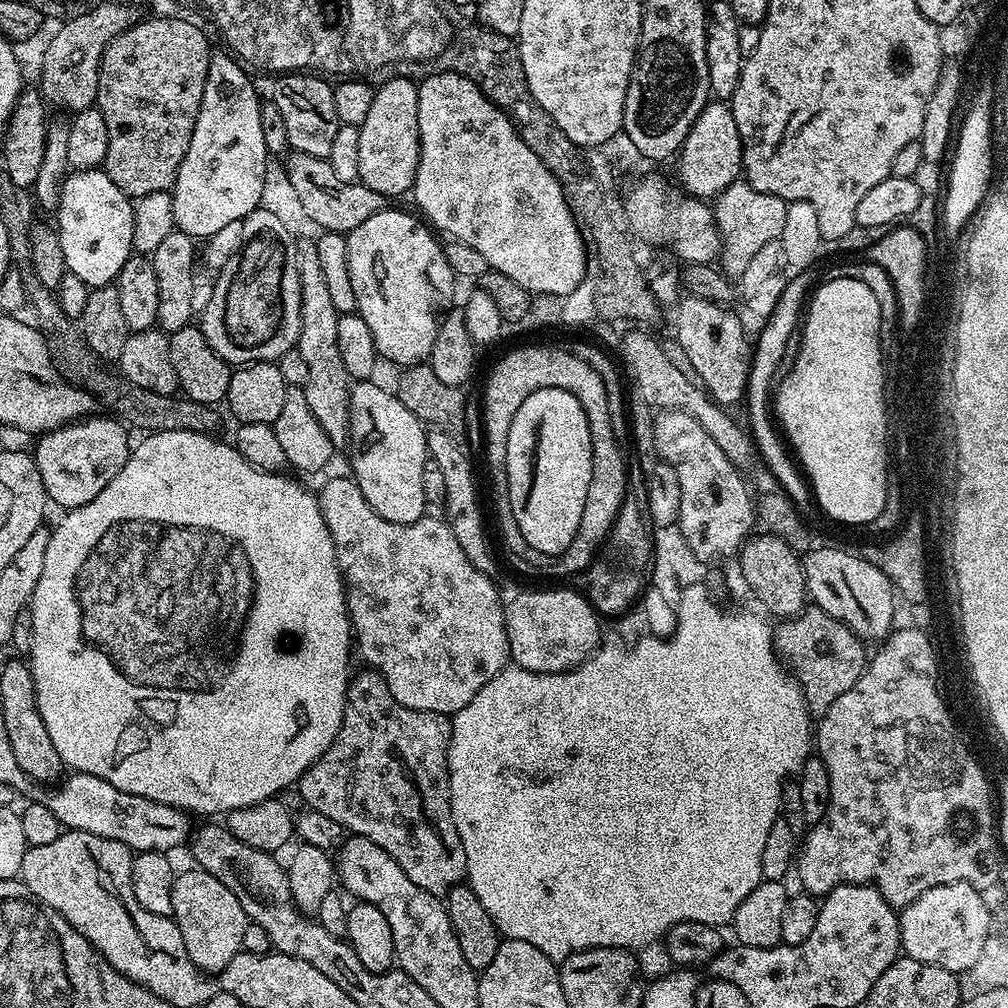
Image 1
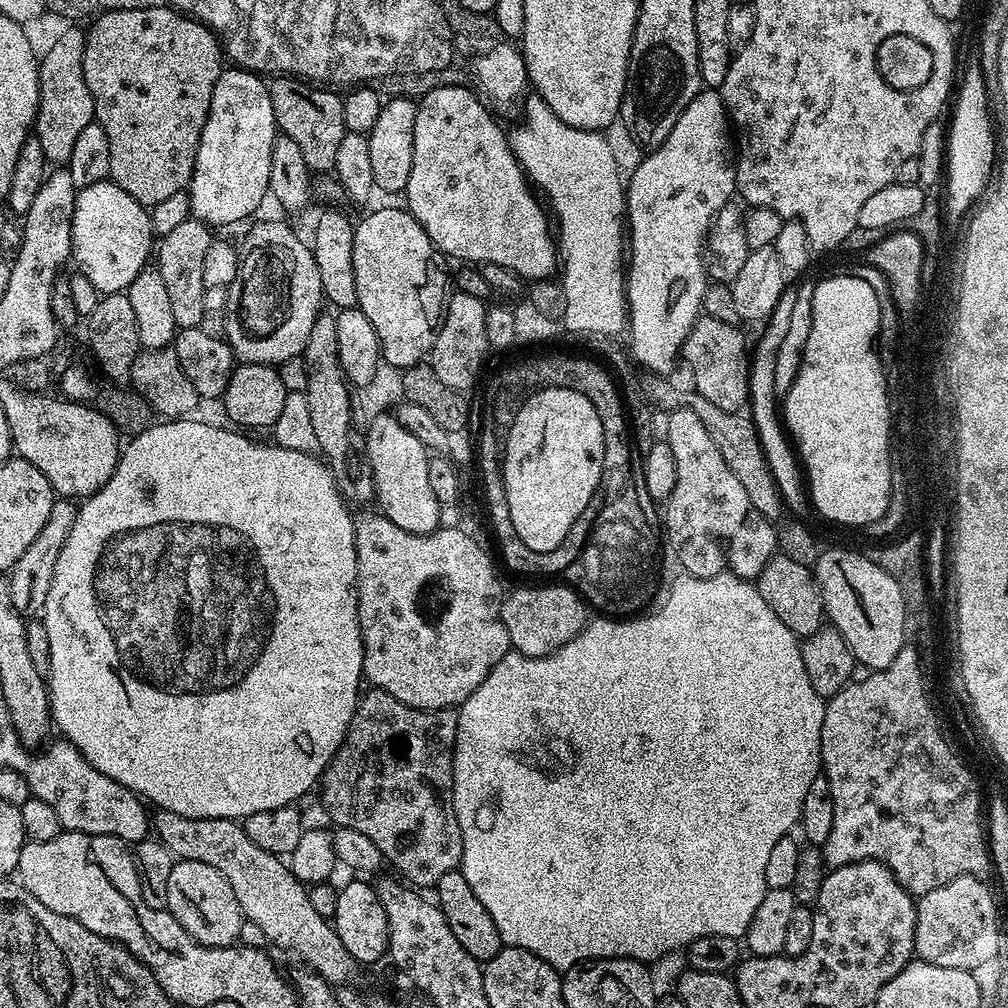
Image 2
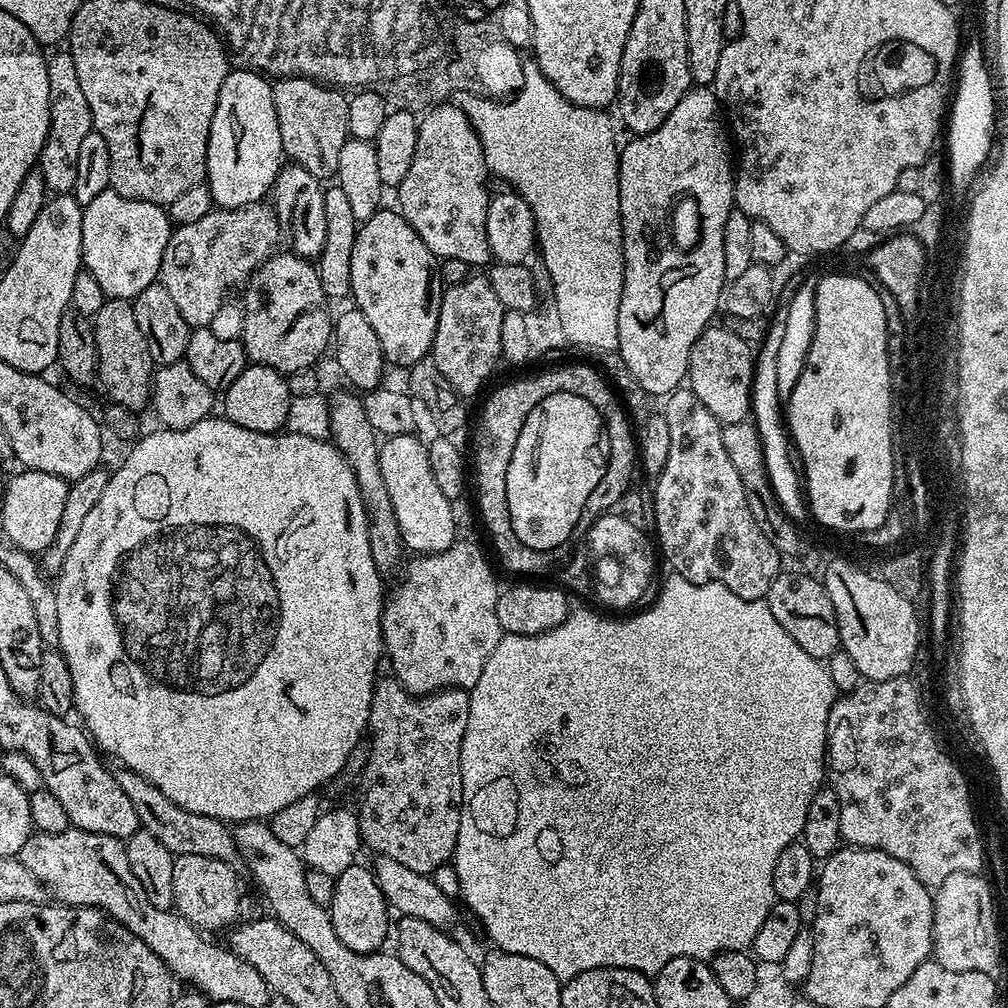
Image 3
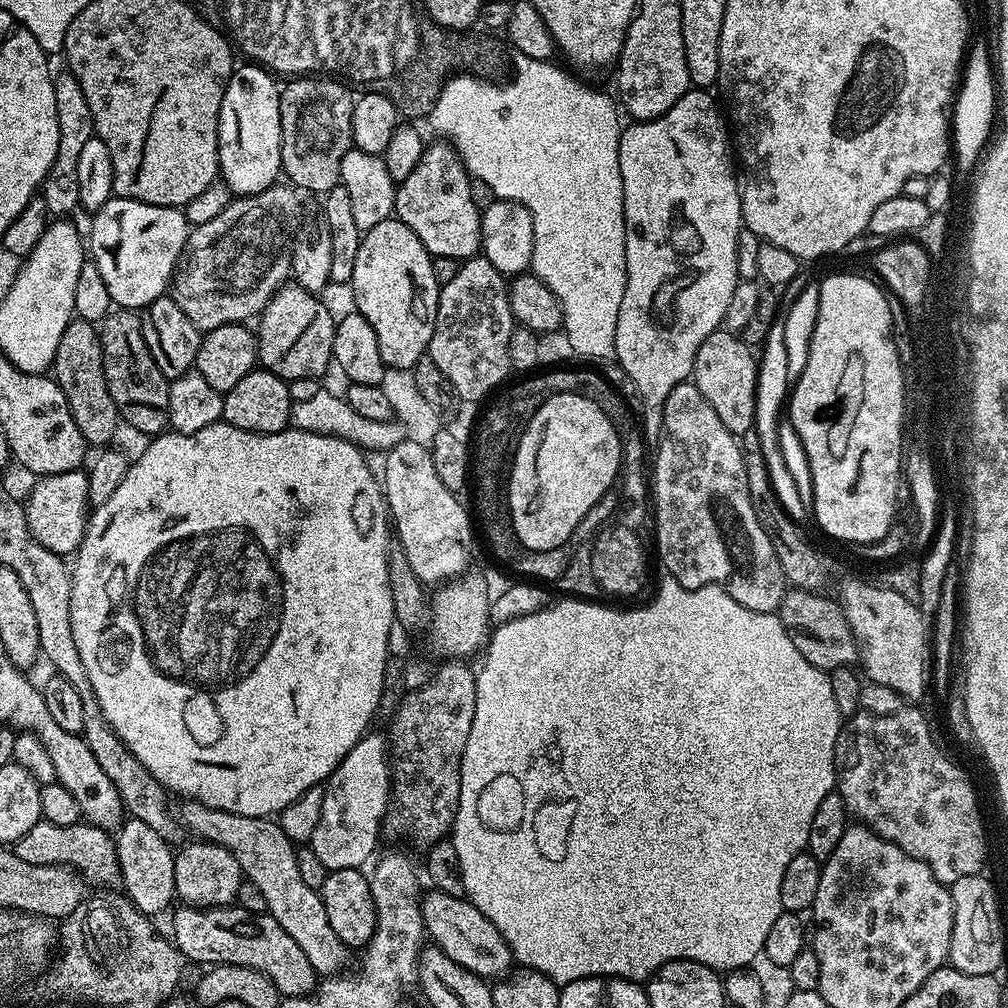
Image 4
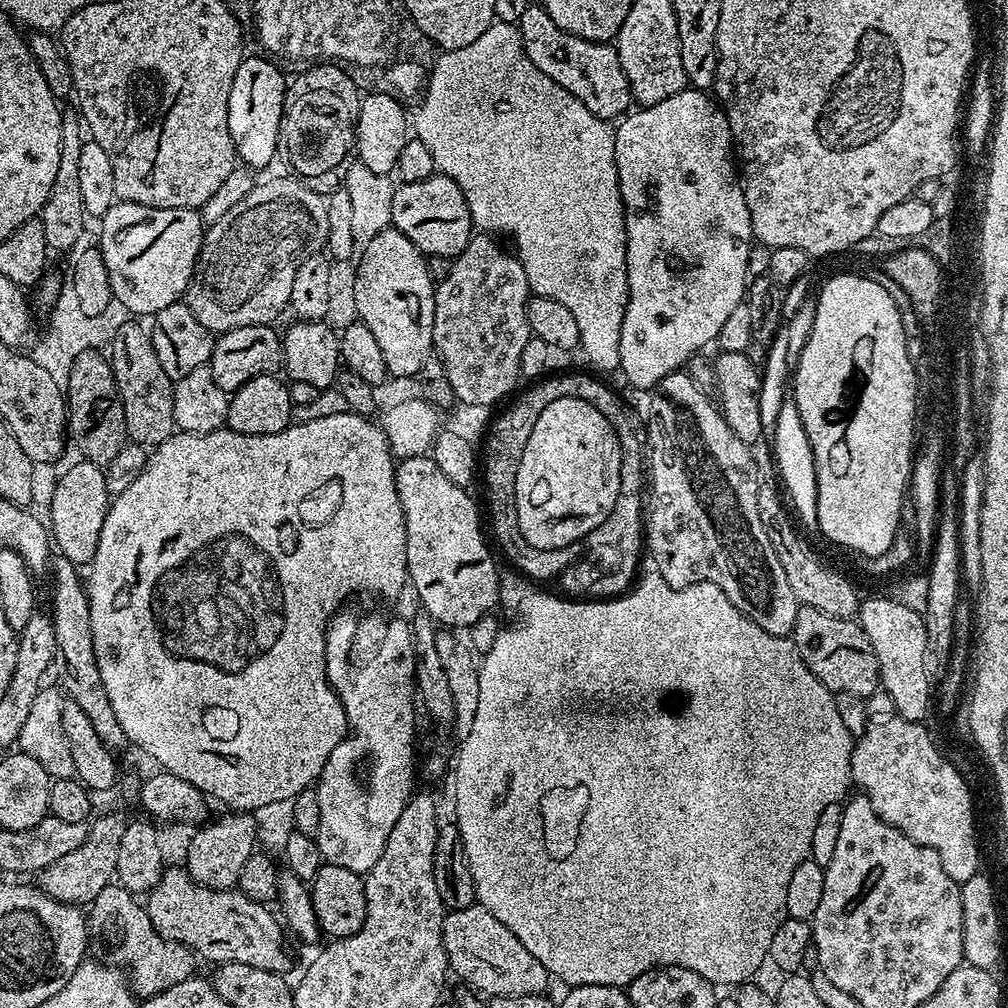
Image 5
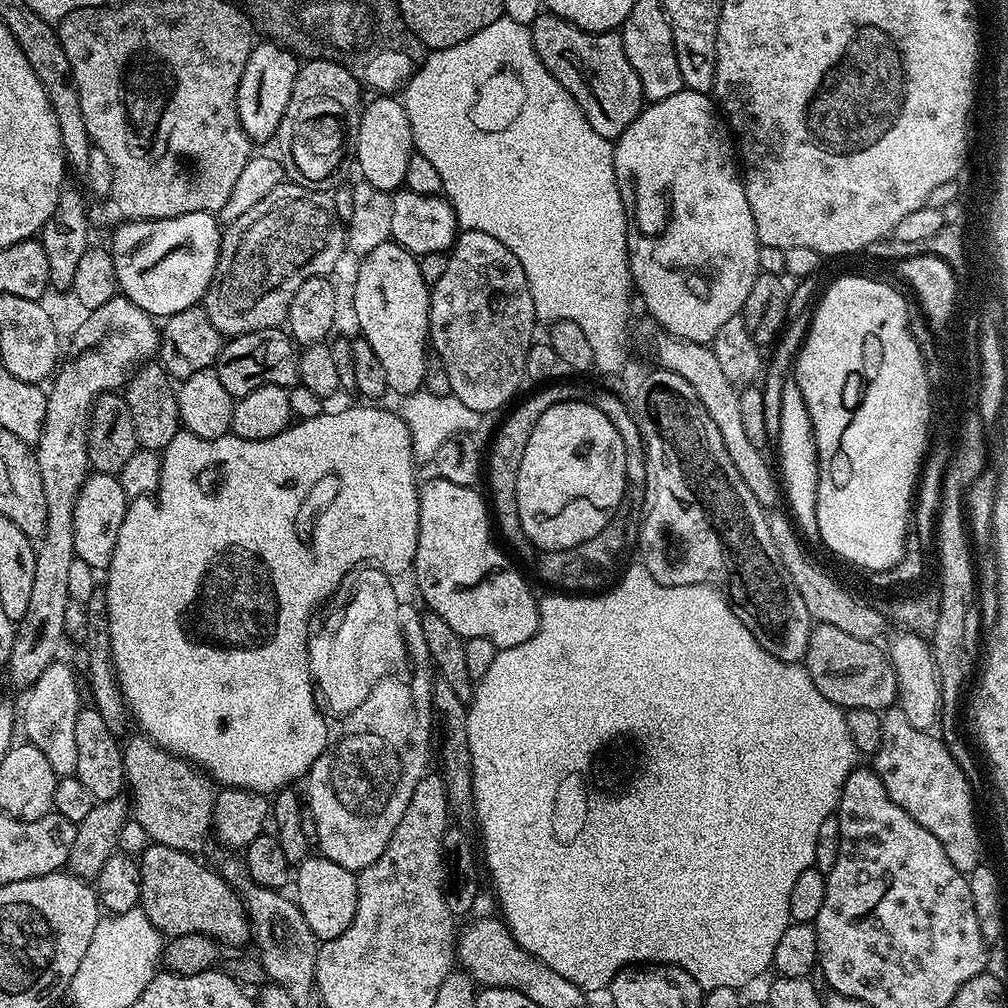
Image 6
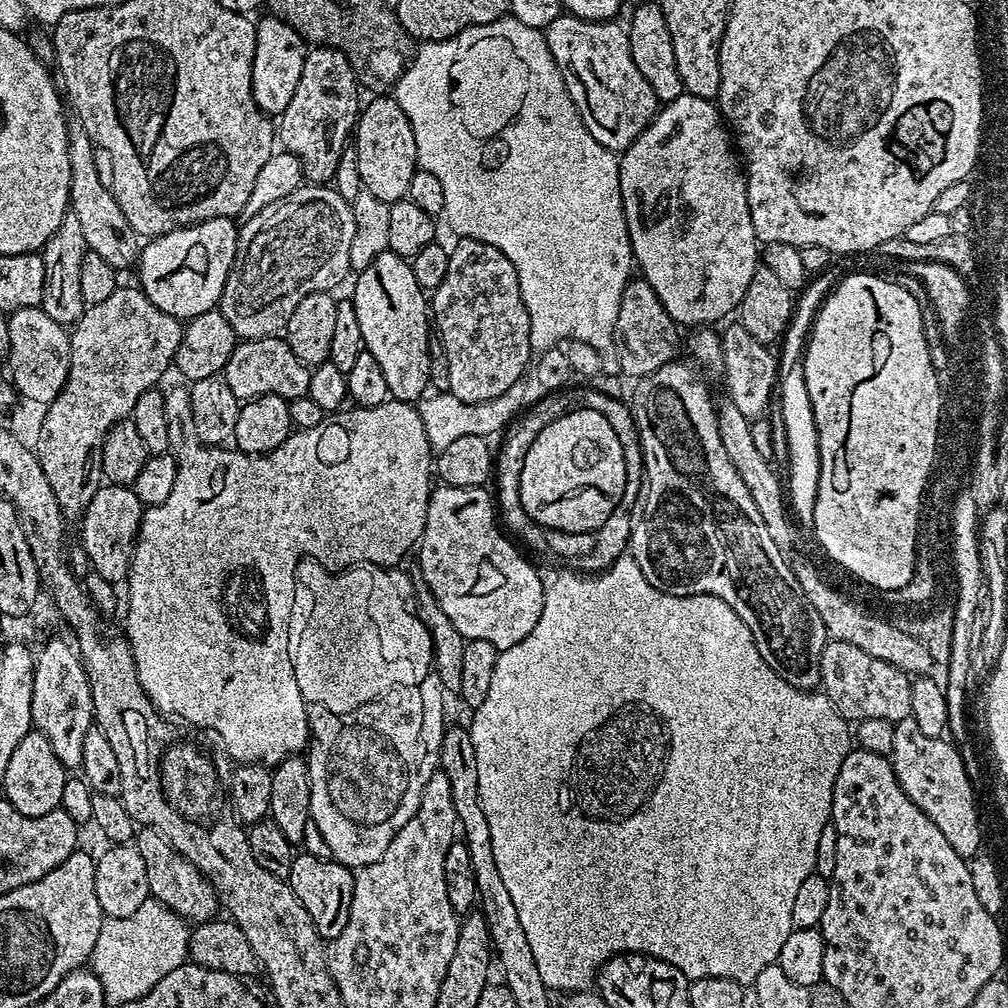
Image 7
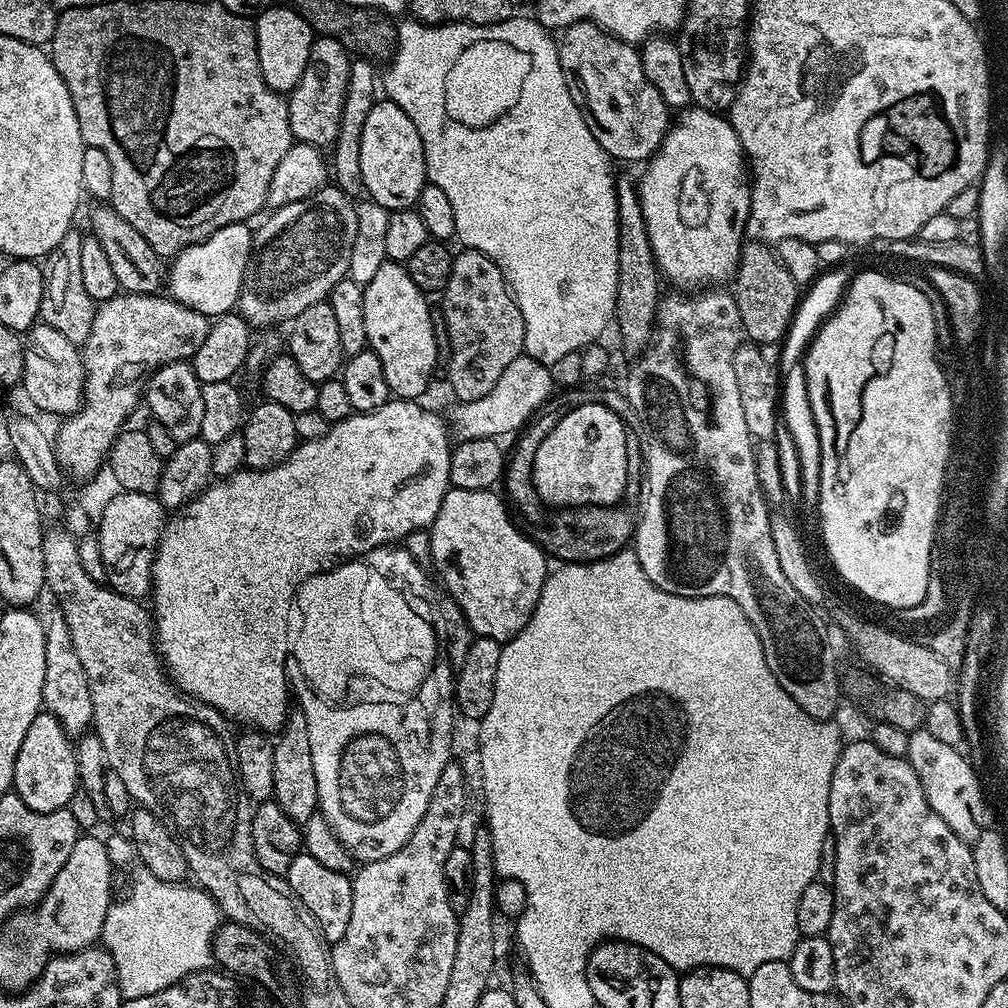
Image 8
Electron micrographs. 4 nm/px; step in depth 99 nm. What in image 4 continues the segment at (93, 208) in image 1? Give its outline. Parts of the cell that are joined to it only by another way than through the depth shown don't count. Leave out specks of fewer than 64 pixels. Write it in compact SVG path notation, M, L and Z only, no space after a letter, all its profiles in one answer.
M107 200L91 217L92 244L90 240L90 260L98 266L102 279L106 281L106 290L110 290L113 305L124 310L143 310L150 302L169 291L172 277L184 255L184 246L188 243L190 225L179 208L154 206L137 200Z

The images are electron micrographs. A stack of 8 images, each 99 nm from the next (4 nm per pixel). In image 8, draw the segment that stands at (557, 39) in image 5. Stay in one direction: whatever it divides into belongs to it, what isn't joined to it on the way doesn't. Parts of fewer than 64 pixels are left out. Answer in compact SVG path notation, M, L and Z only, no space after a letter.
M588 20L563 29L558 36L558 47L570 98L574 98L582 118L586 118L590 134L598 138L598 146L616 162L651 160L670 127L670 109L662 94L650 86L639 51Z

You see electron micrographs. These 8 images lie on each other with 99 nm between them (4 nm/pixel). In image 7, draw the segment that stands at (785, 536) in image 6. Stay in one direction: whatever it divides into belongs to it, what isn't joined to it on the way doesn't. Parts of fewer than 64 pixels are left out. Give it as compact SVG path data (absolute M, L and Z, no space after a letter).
M797 563L794 571L810 606L814 606L814 610L818 610L818 618L822 618L824 628L832 640L841 640L850 643L851 646L858 646L871 657L882 659L883 662L896 666L902 672L909 674L931 673L932 659L926 646L922 646L922 642L918 642L918 638L898 630L883 615L869 614L863 609L857 610L845 593L843 596L842 593L835 592L810 565Z

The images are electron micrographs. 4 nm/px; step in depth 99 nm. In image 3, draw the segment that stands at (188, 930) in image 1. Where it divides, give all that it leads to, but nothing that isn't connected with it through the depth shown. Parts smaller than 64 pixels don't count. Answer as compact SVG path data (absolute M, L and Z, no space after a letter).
M202 854L175 857L175 911L186 917L195 928L199 928L205 934L216 934L212 932L218 931L219 928L227 929L229 926L235 925L242 912L240 884L236 881L236 870L233 865L224 860L206 858Z

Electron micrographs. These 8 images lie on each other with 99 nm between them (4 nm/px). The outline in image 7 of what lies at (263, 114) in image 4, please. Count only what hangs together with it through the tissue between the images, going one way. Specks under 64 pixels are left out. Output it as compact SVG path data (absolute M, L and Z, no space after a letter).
M264 14L261 20L255 21L256 45L254 46L254 70L252 71L252 93L254 102L263 112L279 114L290 106L290 98L294 98L294 90L298 87L298 78L302 78L302 66L309 50L309 45L300 36L298 30L291 28L286 22L271 14Z

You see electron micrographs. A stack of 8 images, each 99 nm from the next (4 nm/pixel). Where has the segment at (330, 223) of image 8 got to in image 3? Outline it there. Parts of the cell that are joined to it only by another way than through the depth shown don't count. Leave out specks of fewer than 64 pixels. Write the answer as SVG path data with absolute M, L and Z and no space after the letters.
M271 203L247 204L241 208L216 208L198 222L173 227L172 236L162 254L158 283L166 286L182 318L186 318L189 329L209 327L213 323L211 320L219 314L228 291L247 285L253 272L261 268L277 251L276 243L279 240L282 240L282 224L277 220L275 207Z

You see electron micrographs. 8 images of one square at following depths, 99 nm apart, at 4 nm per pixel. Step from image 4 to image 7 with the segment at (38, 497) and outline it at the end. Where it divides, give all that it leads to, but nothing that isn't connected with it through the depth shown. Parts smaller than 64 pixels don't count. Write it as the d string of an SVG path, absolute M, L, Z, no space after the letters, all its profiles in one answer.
M105 483L94 494L94 498L90 498L90 506L85 510L83 520L79 521L80 544L92 563L91 571L112 585L120 586L127 581L144 510L145 505L140 503L131 486Z

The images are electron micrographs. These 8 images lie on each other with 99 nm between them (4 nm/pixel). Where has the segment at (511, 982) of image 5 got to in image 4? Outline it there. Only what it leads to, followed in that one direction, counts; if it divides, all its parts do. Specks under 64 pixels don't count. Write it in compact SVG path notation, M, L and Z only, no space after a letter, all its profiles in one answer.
M425 891L420 909L427 939L440 948L446 958L454 958L458 966L489 982L513 971L514 957L510 946L502 938L502 934L498 934L494 922L490 922L490 918L486 918L486 914L482 914L482 910L478 910L478 906L474 906L463 895L451 896L448 892Z

